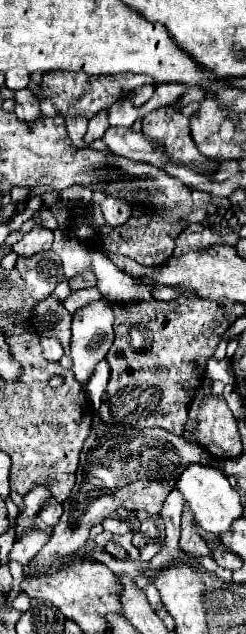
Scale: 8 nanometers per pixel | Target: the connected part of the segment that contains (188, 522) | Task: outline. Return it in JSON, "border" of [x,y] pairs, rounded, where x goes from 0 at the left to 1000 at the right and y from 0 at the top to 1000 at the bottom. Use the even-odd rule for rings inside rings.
{"border":[[[748,801],[740,811],[740,849],[732,849],[732,864],[756,877],[854,877],[854,864],[846,858],[813,849],[797,830],[789,830],[789,814],[780,808],[764,808],[764,801]]]}

